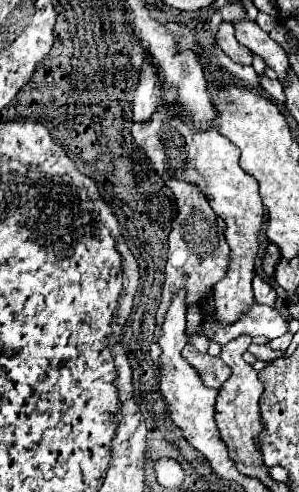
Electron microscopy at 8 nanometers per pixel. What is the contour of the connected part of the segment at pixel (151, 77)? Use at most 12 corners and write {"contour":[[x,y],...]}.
{"contour":[[145,65],[133,97],[133,123],[149,123],[161,93]]}

